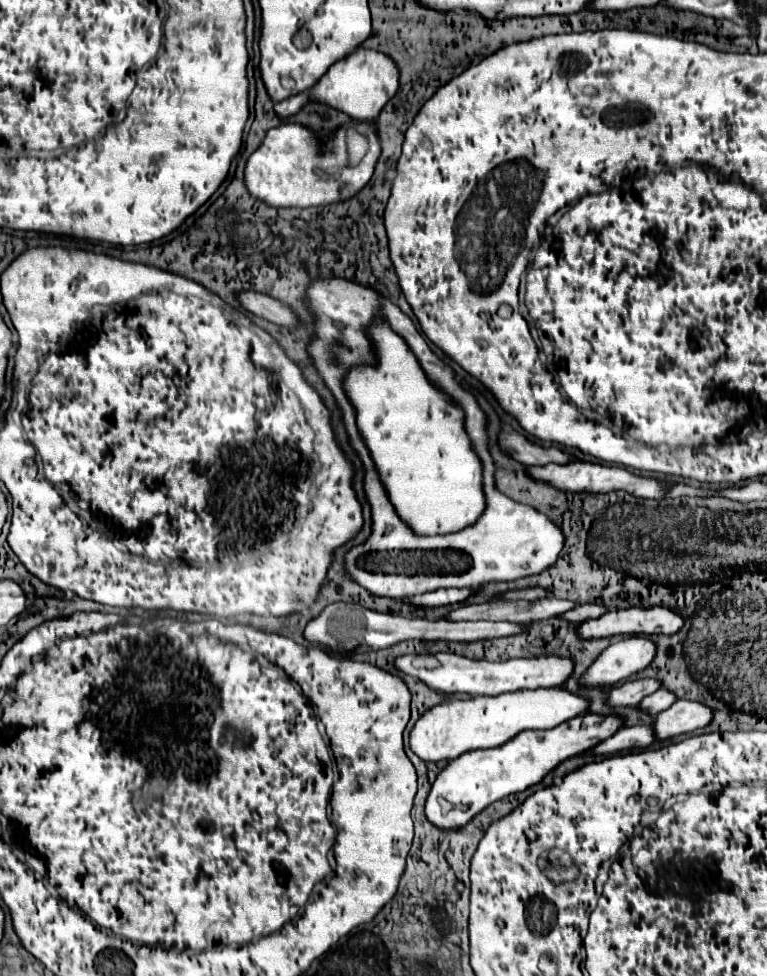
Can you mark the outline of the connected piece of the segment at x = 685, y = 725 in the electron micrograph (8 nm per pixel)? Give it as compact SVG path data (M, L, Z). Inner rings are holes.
M676 700L668 710L660 712L650 724L656 740L668 740L678 734L694 732L710 724L712 710L700 702Z

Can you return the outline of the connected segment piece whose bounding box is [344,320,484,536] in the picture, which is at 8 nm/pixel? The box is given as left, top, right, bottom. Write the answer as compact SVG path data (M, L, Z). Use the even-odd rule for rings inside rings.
M376 320L370 330L376 332L378 364L354 368L344 378L344 390L356 408L358 428L372 452L380 478L400 518L424 536L458 532L476 522L484 510L482 466L478 456L472 452L470 438L464 430L464 412L444 396L444 392L428 382L416 356L384 320Z

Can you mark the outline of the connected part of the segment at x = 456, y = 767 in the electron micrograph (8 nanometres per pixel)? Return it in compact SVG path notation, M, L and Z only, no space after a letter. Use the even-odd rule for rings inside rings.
M584 714L566 720L552 730L526 730L500 748L472 750L468 754L462 754L460 758L448 762L448 766L438 774L428 794L424 814L428 822L438 830L464 828L486 806L542 782L542 778L560 762L578 756L598 742L610 738L616 730L620 730L620 726L622 720L618 716Z

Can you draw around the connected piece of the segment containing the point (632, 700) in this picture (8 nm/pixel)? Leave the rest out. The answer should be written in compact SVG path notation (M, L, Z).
M644 678L644 680L632 680L632 682L624 682L622 686L616 686L608 692L606 704L612 708L618 706L636 706L642 698L646 698L648 694L656 692L660 688L660 682L654 678Z

